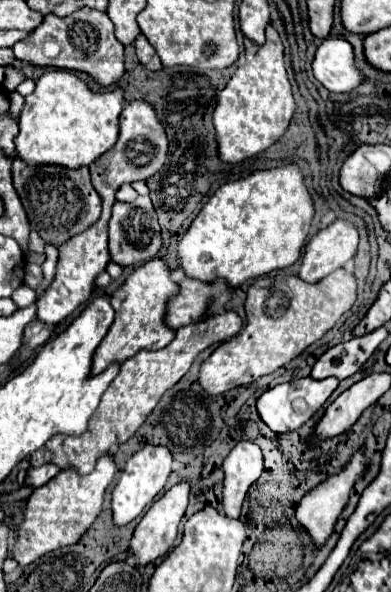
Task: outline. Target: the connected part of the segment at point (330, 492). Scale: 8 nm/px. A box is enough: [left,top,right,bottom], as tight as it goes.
[296,451,368,545]

